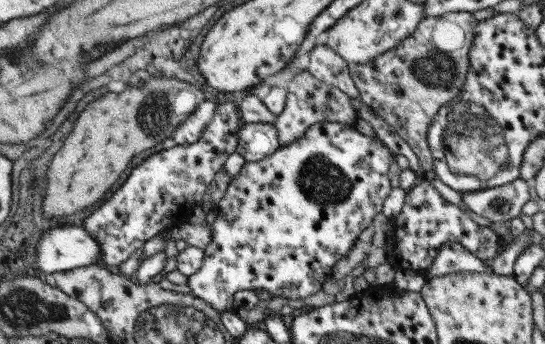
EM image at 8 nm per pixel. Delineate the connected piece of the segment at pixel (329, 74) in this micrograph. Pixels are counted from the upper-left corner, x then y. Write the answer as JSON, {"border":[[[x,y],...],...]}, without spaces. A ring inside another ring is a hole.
{"border":[[[326,45],[313,47],[305,70],[316,79],[338,88],[349,98],[359,99],[359,91],[350,79],[347,63]]]}

